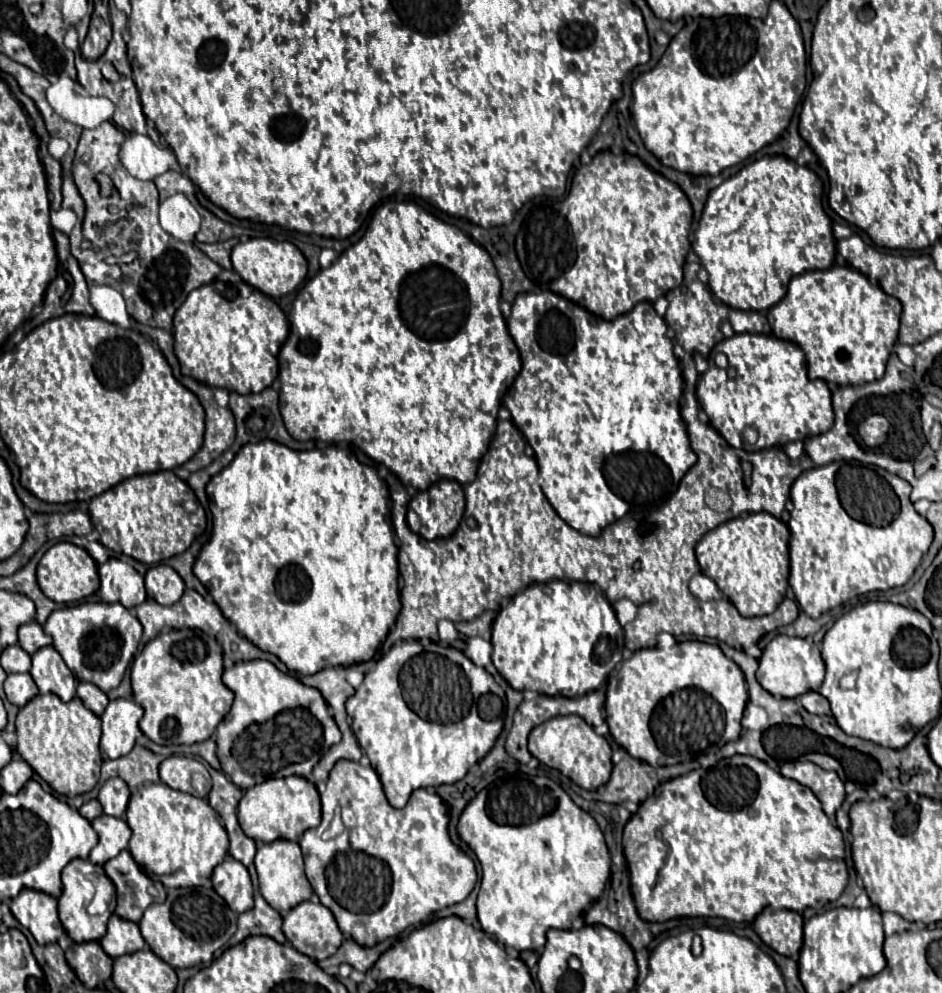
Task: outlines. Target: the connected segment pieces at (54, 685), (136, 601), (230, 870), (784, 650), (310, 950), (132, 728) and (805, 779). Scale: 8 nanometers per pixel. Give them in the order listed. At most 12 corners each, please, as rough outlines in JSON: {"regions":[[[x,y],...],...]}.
{"regions":[[[53,646],[31,658],[41,694],[75,698],[77,678]],[[117,558],[99,566],[99,596],[135,608],[147,600],[143,576]],[[227,856],[213,888],[237,914],[253,908],[247,868]],[[775,636],[757,680],[773,696],[819,690],[825,662],[813,642]],[[301,902],[283,918],[297,952],[333,956],[343,942],[331,910]],[[131,698],[109,702],[101,714],[101,752],[131,752],[143,708]],[[791,760],[781,766],[785,778],[813,790],[829,818],[845,798],[837,772],[813,762]]]}

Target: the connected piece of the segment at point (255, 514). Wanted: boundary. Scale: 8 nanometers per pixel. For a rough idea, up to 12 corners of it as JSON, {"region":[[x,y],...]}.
{"region":[[245,444],[193,572],[305,676],[401,610],[389,488]]}

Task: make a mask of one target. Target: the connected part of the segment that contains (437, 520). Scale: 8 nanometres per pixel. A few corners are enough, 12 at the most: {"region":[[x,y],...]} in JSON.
{"region":[[459,482],[433,484],[411,508],[427,540],[451,536],[465,512]]}

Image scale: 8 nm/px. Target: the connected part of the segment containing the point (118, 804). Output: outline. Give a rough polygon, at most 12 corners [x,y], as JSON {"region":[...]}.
{"region":[[109,778],[97,800],[103,812],[121,818],[129,804],[125,780]]}

